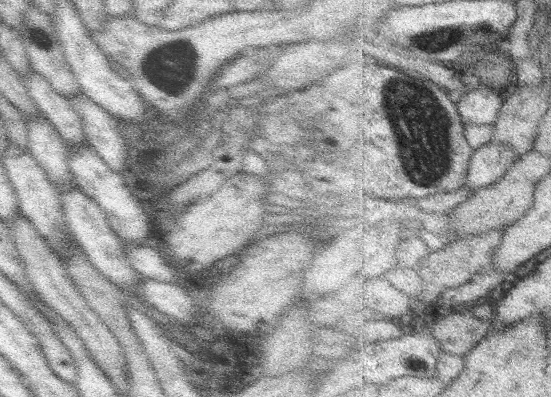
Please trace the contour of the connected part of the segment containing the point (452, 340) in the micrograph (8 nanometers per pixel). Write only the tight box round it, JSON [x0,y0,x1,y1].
[432,311,495,356]

